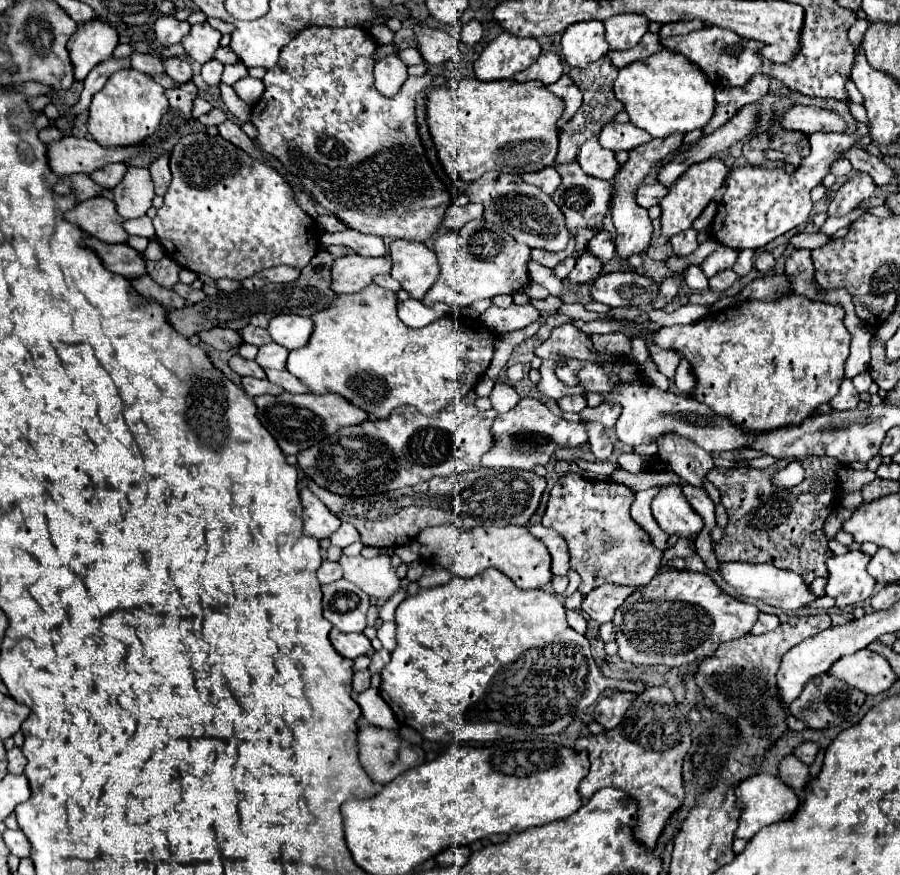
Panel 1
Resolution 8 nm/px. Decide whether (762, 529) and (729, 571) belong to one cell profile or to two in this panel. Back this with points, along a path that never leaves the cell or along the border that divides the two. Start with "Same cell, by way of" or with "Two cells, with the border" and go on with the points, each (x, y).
Two cells, with the border (720, 561), (772, 564), (775, 568), (796, 572), (803, 578), (803, 582), (809, 585)

